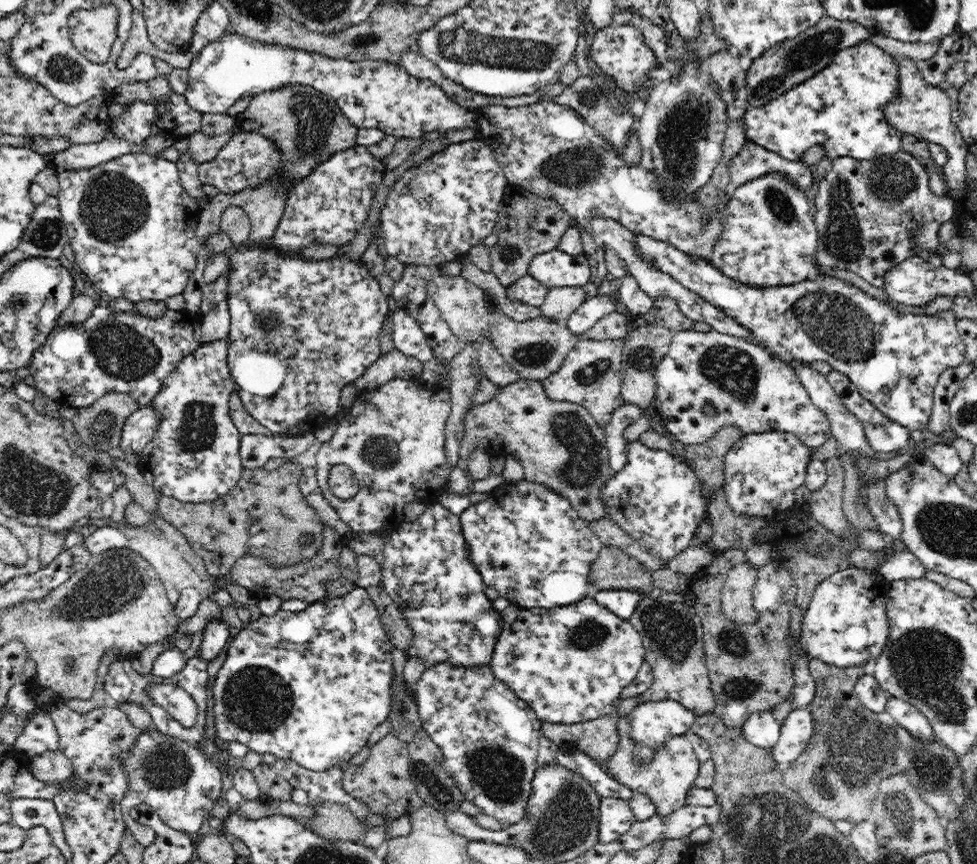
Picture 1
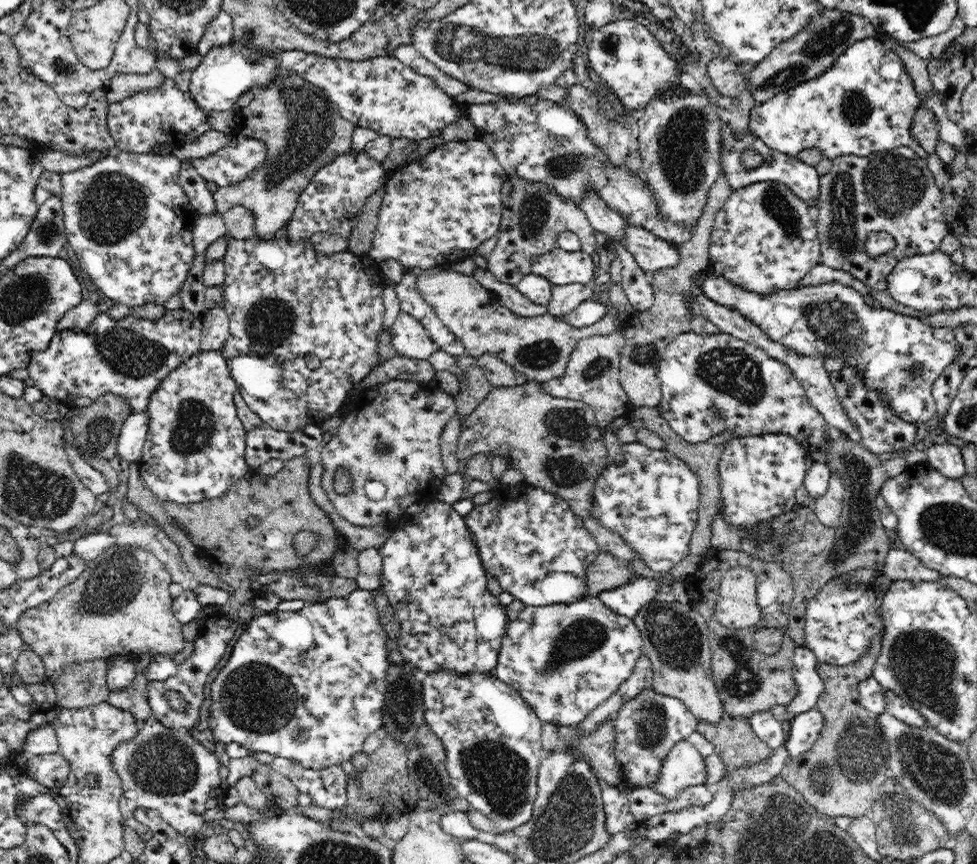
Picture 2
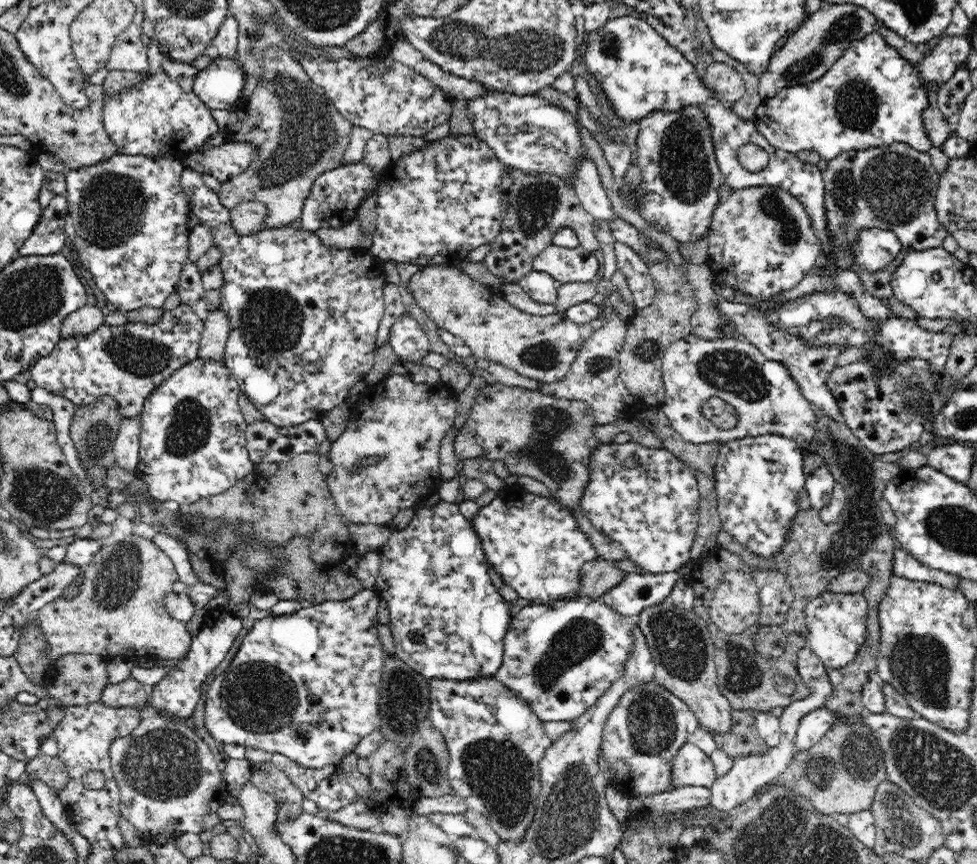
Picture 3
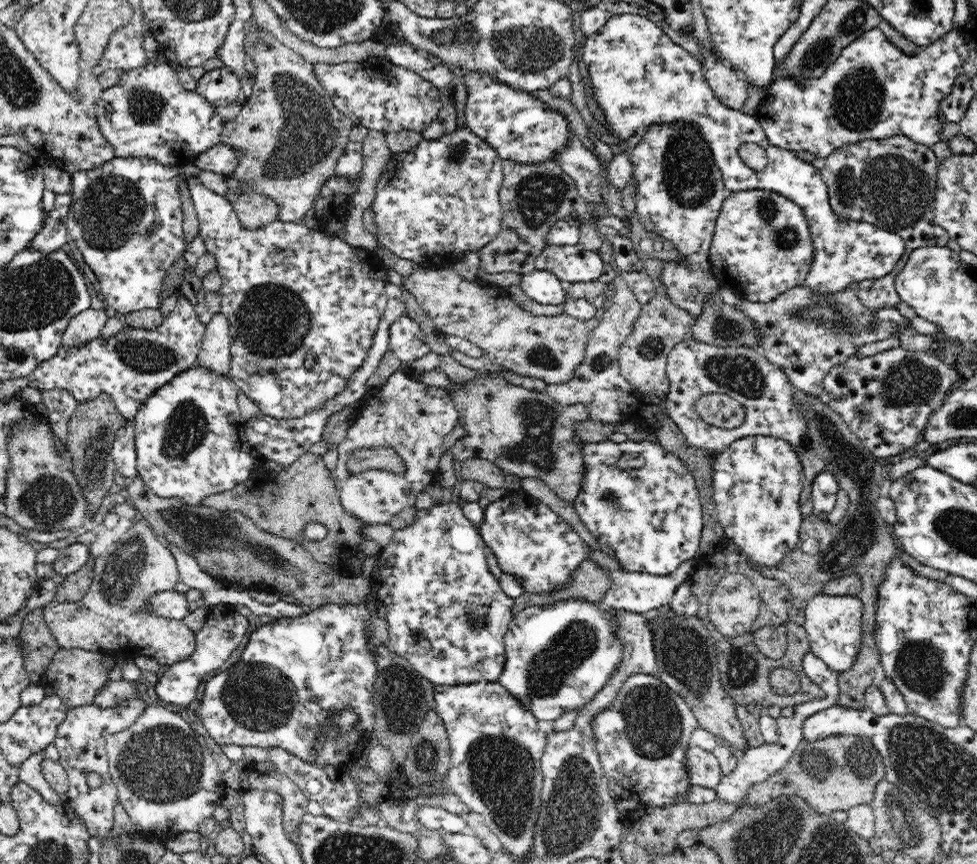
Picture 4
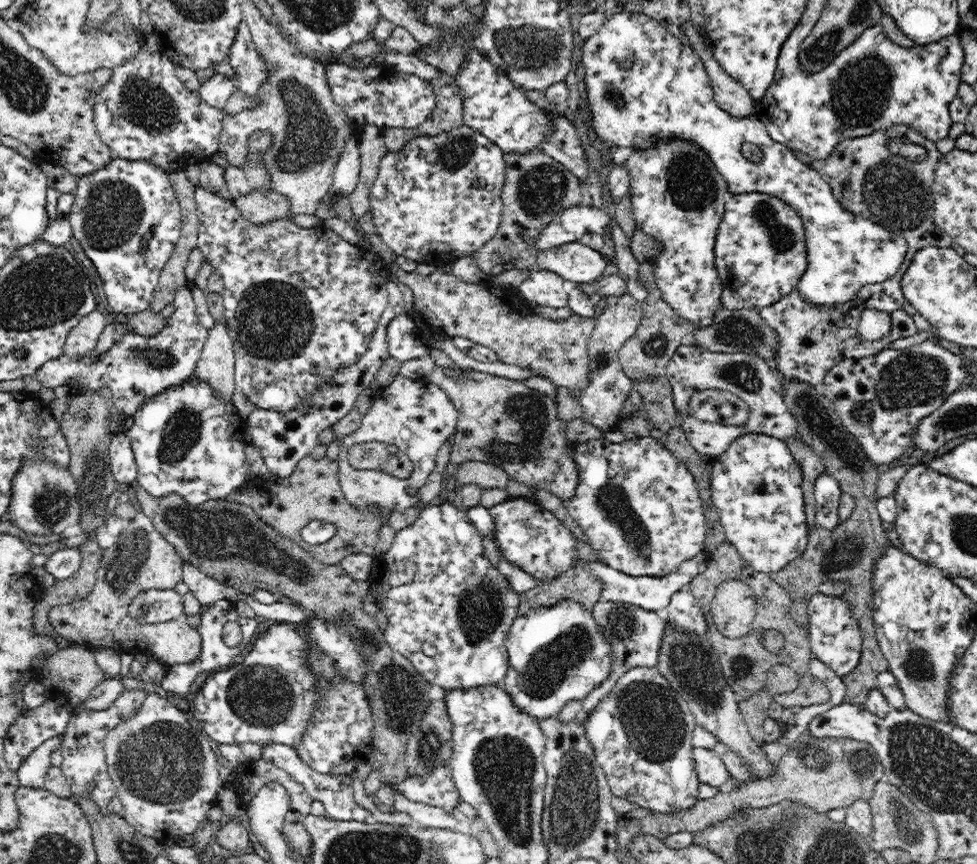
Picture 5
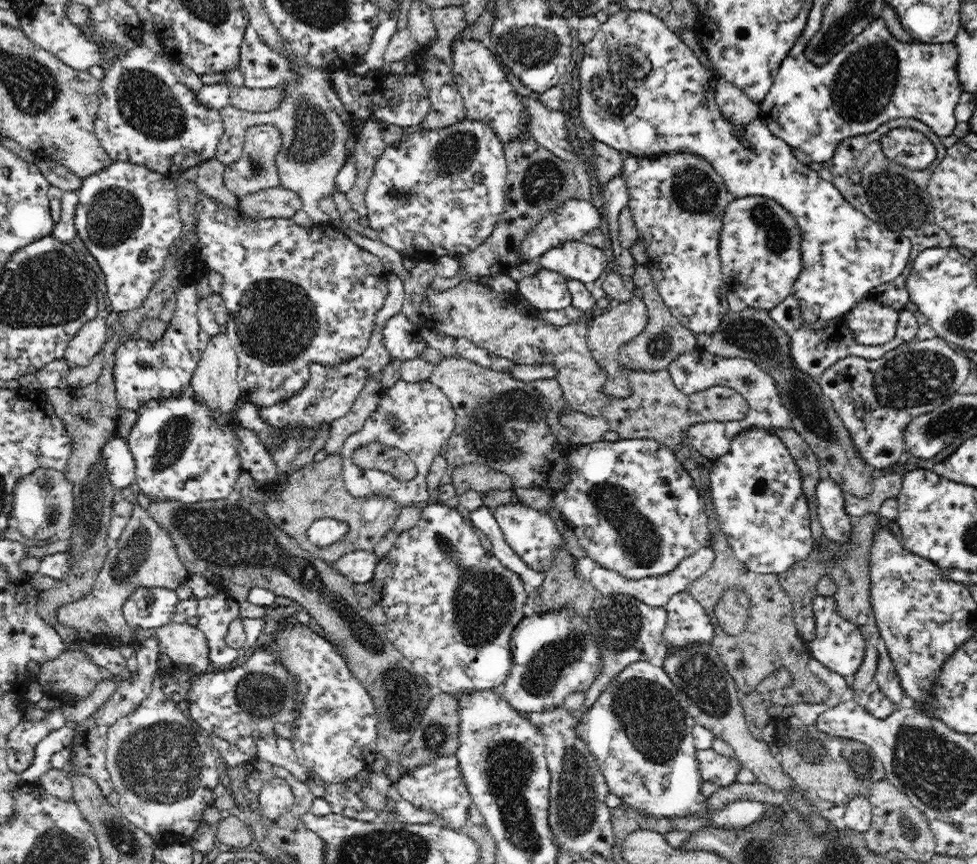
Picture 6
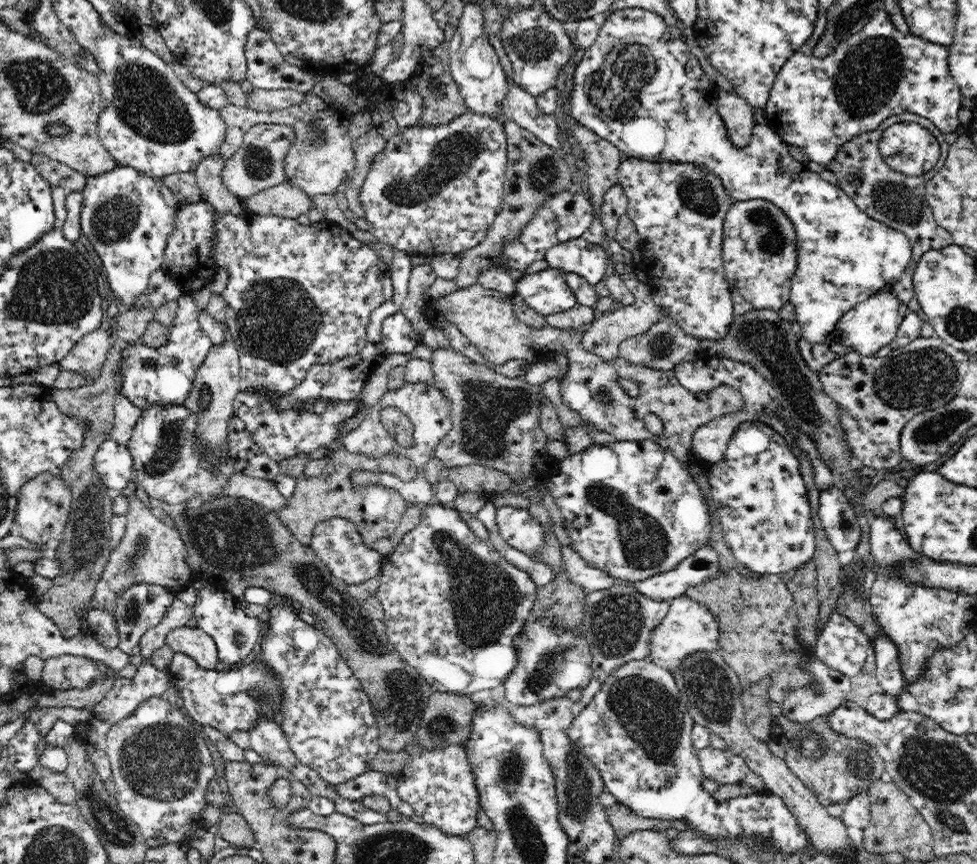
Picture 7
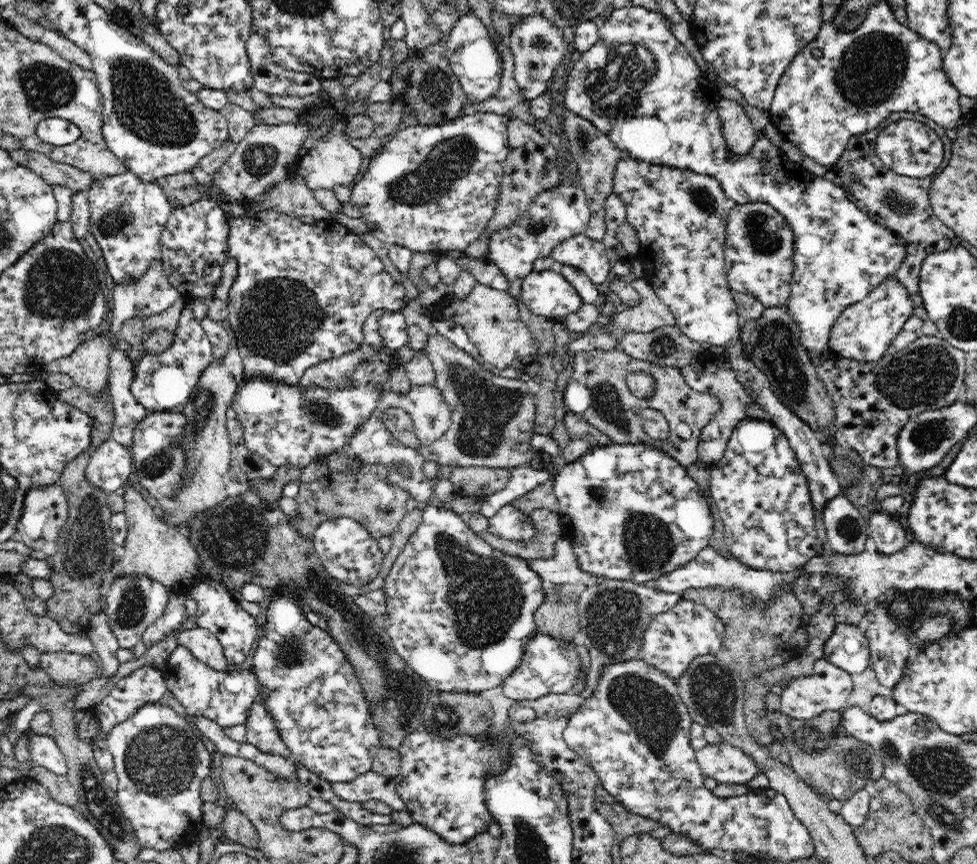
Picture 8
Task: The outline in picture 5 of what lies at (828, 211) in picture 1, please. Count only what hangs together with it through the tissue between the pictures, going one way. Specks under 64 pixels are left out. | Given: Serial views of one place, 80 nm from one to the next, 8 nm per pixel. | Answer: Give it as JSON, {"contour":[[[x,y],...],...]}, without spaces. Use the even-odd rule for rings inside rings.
{"contour":[[[898,124],[898,126],[890,126],[888,130],[878,130],[874,134],[843,140],[825,160],[821,176],[824,176],[825,181],[829,183],[834,198],[840,206],[858,218],[866,218],[877,223],[892,234],[900,234],[908,242],[908,252],[898,272],[890,280],[868,284],[860,290],[856,299],[863,307],[882,312],[900,310],[906,302],[900,280],[908,265],[914,260],[914,254],[928,246],[947,248],[953,243],[952,238],[944,230],[939,229],[933,220],[932,182],[934,182],[935,170],[942,157],[934,141],[928,140],[923,134],[909,126]],[[894,136],[905,136],[909,142],[923,146],[927,152],[925,159],[914,162],[890,153],[888,142]],[[830,178],[850,178],[850,182],[840,182],[840,180],[830,180]],[[862,178],[890,178],[890,180],[866,182]]]}

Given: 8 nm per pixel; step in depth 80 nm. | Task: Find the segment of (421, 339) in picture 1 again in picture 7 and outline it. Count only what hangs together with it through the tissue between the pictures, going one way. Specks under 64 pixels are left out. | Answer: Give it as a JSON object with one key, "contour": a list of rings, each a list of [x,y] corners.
{"contour":[[[401,312],[384,319],[381,339],[388,355],[410,355],[421,344],[421,336]]]}

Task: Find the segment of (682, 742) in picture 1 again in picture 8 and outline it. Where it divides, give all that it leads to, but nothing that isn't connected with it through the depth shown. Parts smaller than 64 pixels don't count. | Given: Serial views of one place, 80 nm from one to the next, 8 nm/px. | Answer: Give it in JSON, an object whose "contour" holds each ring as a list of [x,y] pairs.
{"contour":[[[725,742],[707,745],[697,750],[695,756],[703,777],[712,778],[719,784],[746,785],[756,775],[762,774],[752,757]]]}

